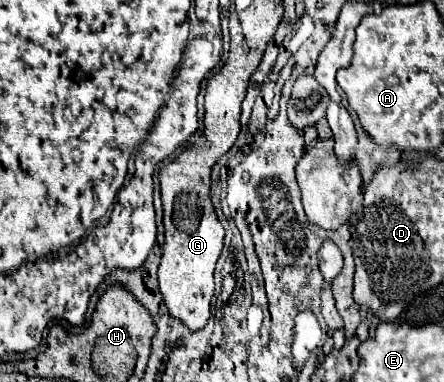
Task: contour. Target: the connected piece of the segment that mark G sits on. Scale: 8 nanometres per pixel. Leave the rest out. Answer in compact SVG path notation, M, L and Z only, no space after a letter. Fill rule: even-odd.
M202 142L202 152L182 152L172 164L162 166L158 174L162 208L164 208L164 230L166 242L162 246L162 258L158 268L158 286L168 314L178 318L190 332L198 332L206 326L210 318L210 300L214 294L214 266L220 258L224 246L224 228L218 222L212 202L210 202L210 170L216 160L230 150L234 142Z

